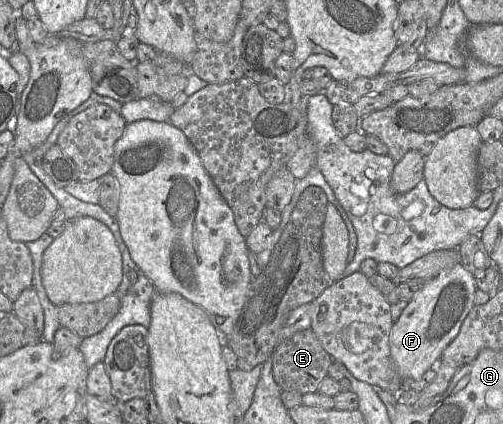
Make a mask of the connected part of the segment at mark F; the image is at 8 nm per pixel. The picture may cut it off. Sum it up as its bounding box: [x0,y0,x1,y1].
[389,263,476,387]

